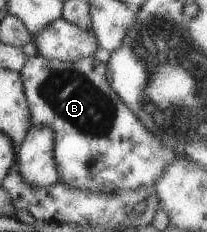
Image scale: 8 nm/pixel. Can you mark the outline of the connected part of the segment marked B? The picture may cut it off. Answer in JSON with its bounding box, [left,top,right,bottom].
[18,56,185,194]

